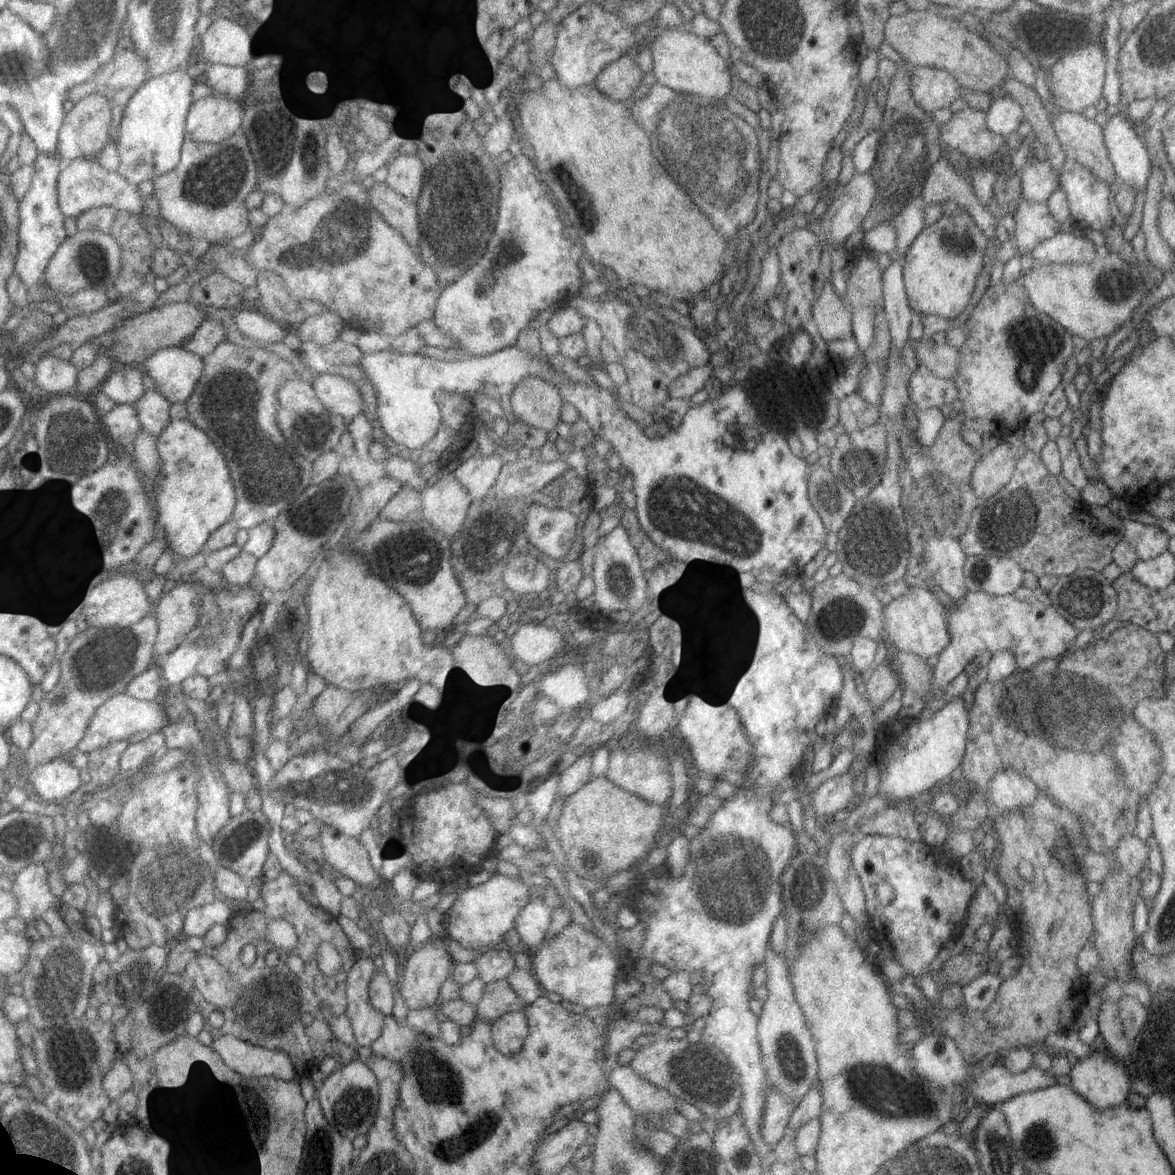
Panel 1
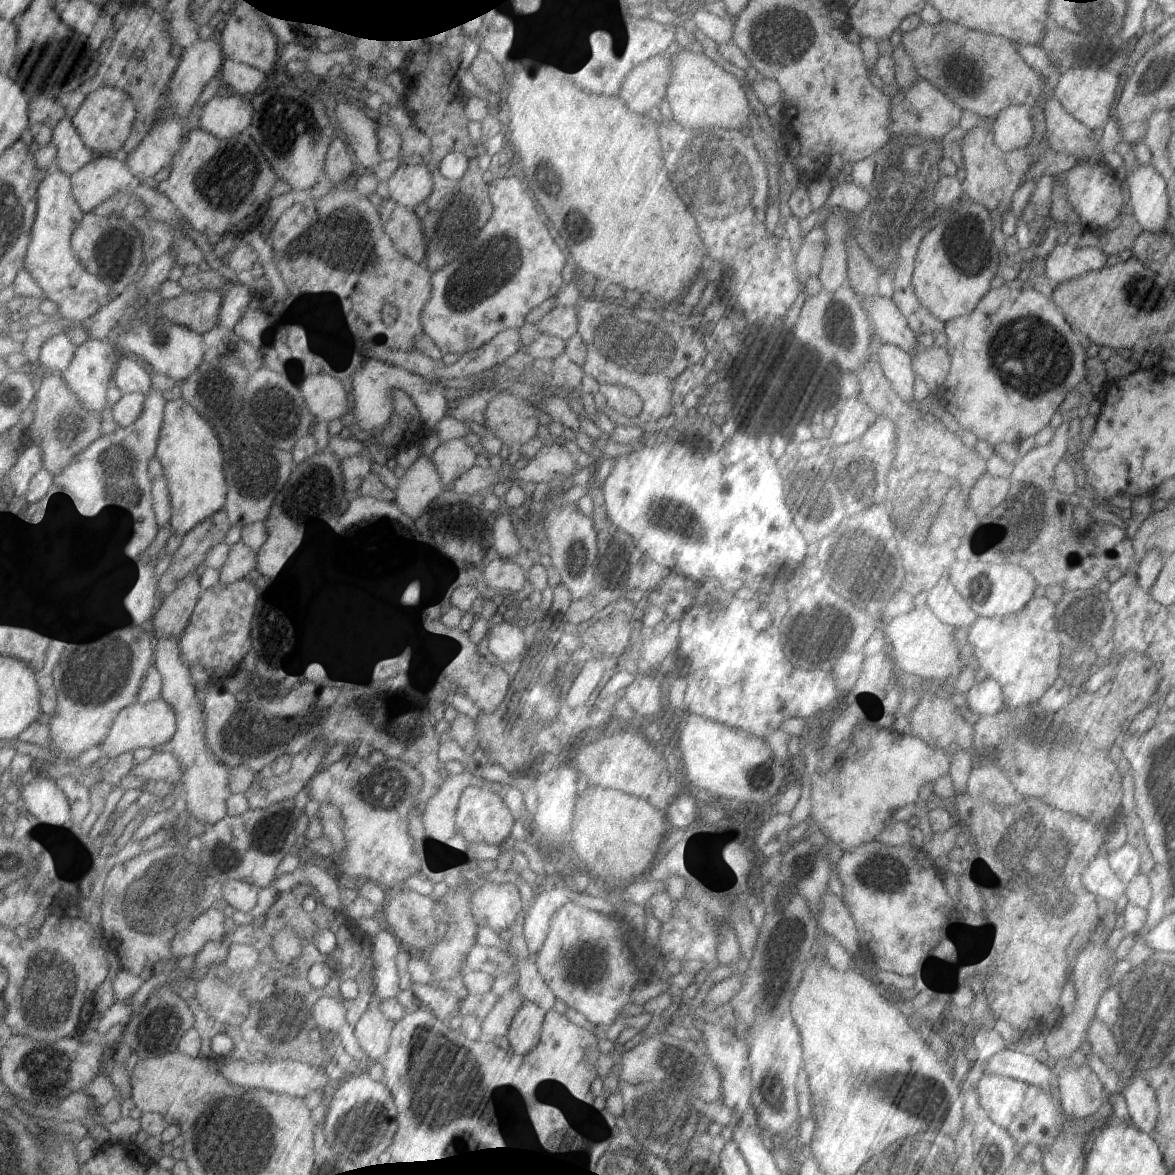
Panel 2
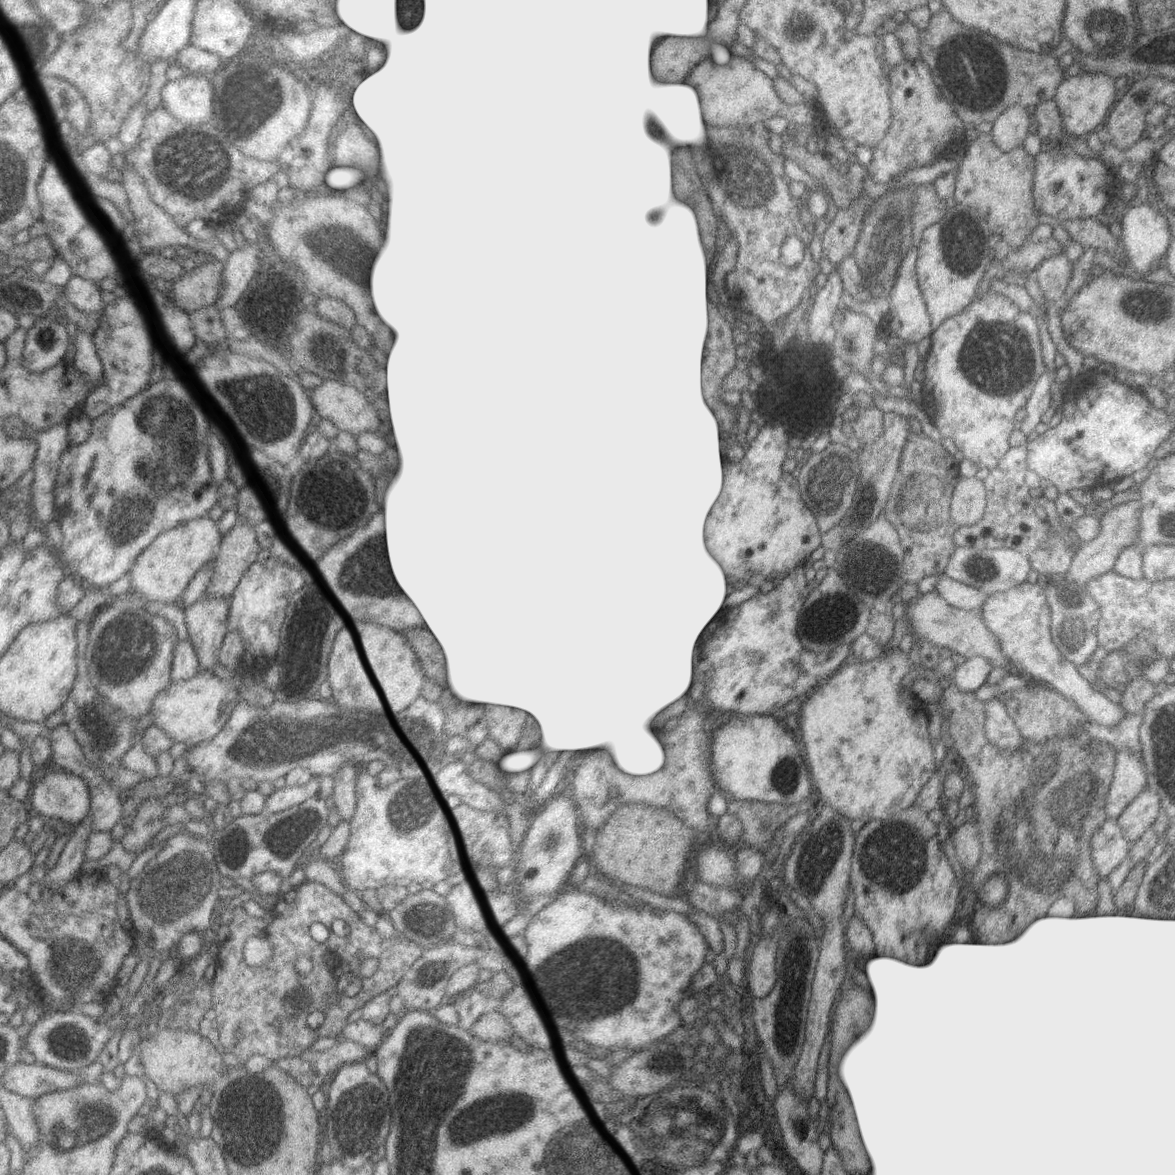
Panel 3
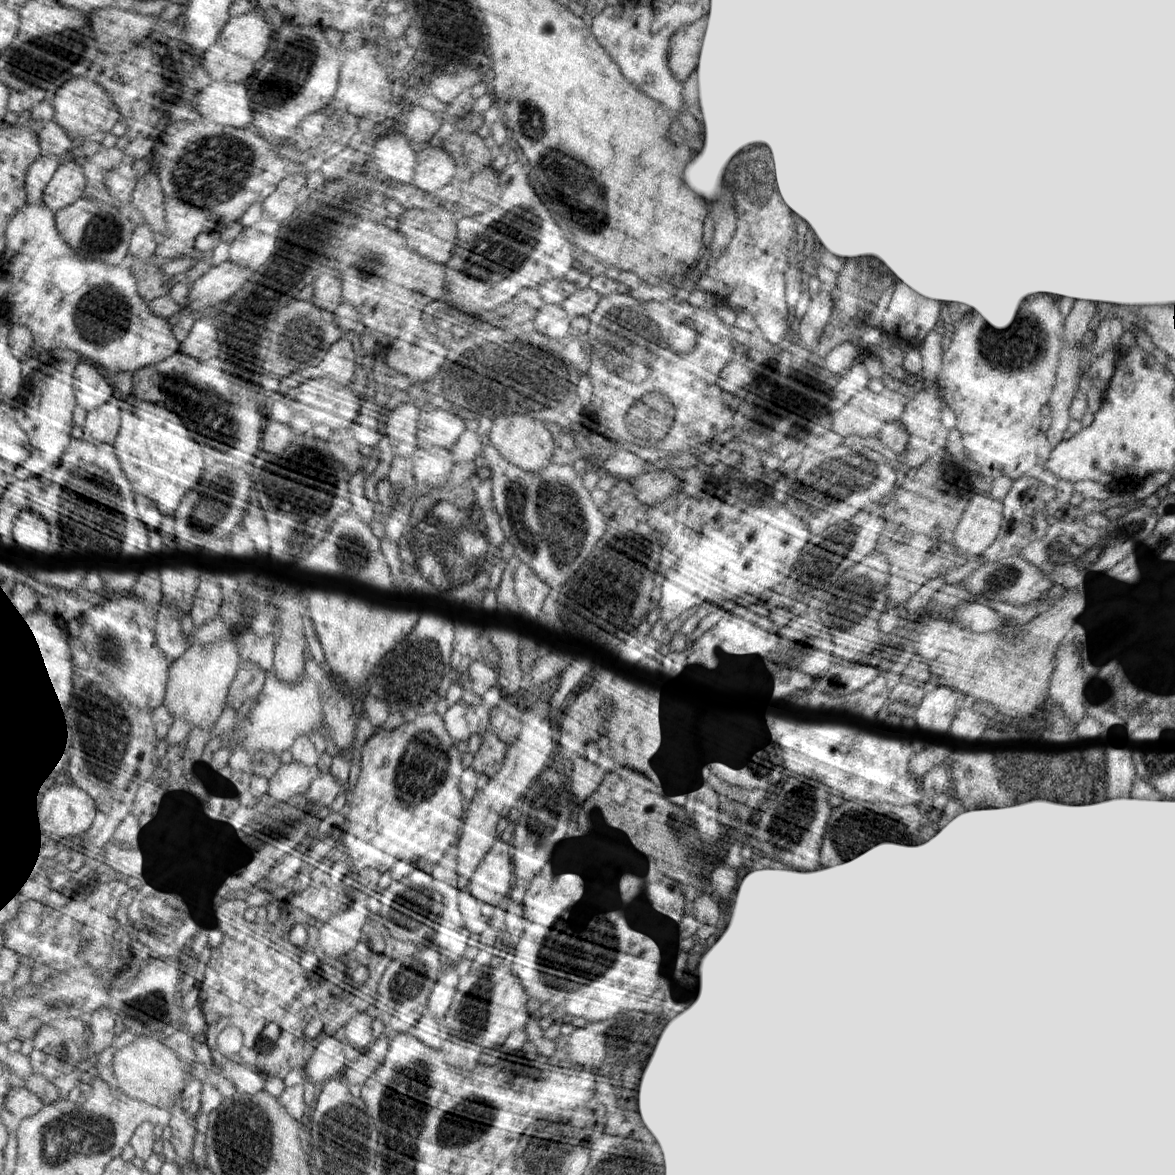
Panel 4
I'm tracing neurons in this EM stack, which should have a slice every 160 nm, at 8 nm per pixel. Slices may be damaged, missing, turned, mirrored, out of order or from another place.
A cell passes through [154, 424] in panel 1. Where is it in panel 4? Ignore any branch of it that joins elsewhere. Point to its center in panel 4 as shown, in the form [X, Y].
[91, 512]

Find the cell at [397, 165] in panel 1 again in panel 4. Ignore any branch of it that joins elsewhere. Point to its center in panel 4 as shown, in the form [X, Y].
[436, 170]

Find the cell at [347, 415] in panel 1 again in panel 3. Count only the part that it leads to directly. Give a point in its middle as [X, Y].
[349, 408]

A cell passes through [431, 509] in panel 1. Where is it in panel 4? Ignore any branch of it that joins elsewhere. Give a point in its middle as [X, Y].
[401, 422]

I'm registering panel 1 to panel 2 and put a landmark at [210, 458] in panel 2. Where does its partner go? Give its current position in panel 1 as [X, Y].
[225, 465]

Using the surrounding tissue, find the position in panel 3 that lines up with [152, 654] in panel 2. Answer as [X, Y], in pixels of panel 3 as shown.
[181, 639]

